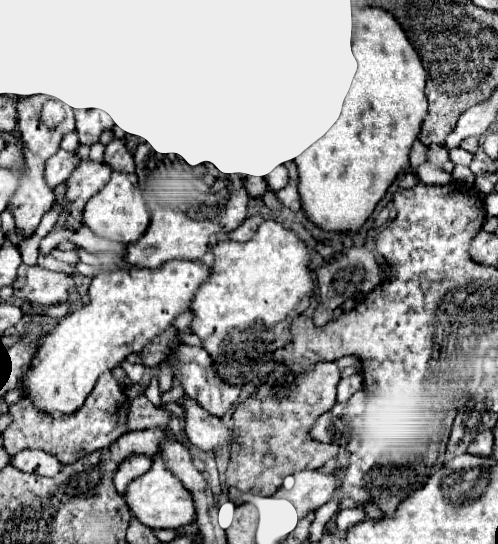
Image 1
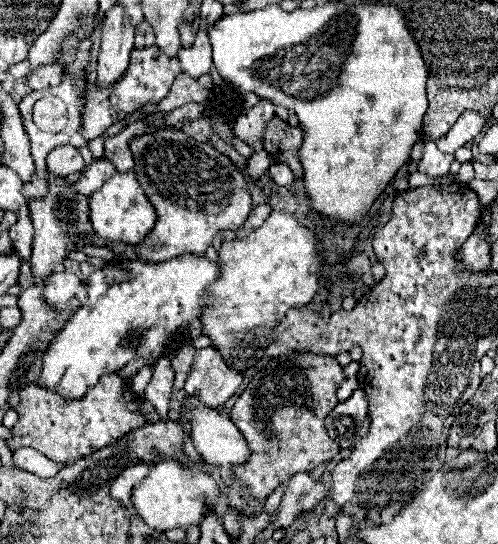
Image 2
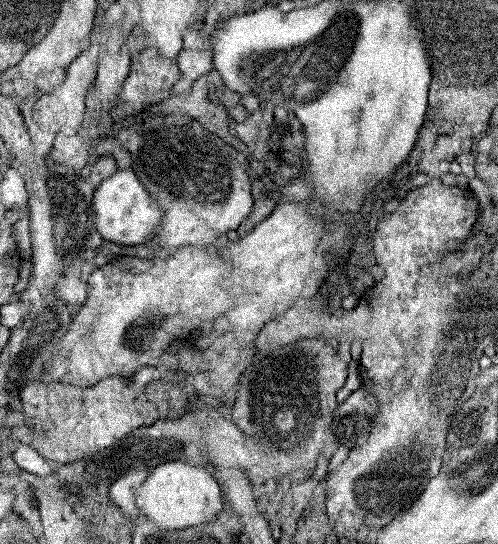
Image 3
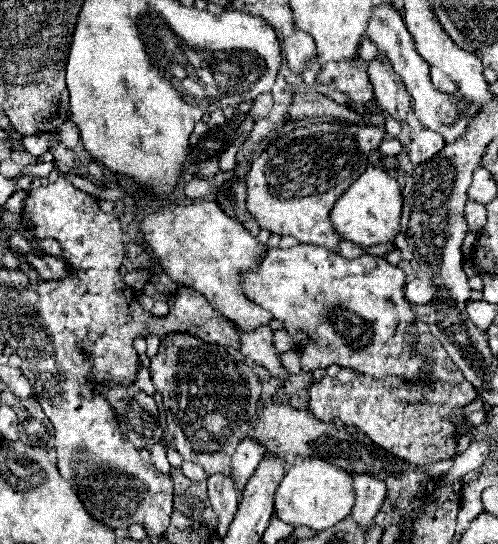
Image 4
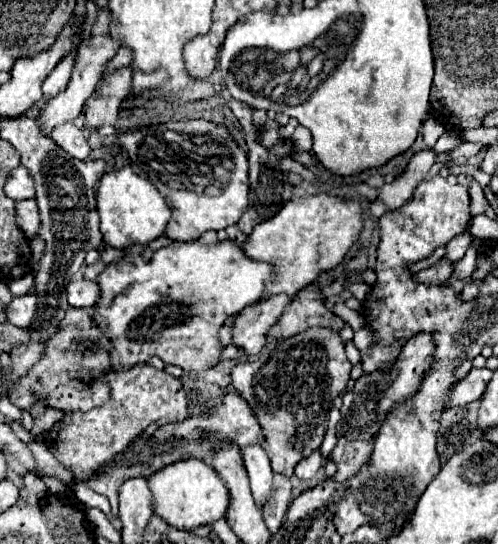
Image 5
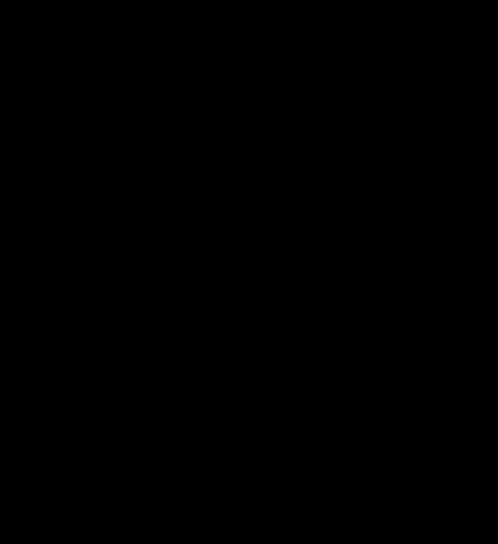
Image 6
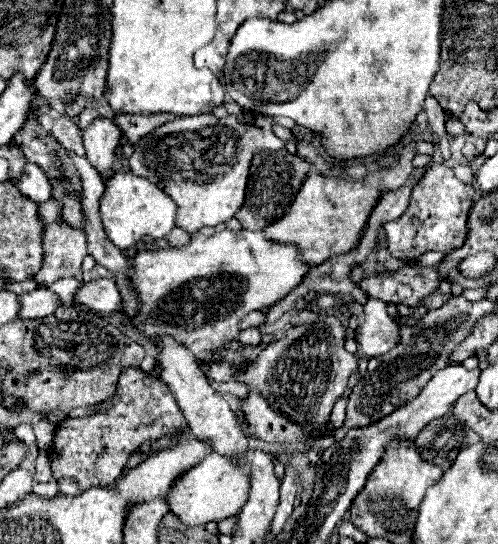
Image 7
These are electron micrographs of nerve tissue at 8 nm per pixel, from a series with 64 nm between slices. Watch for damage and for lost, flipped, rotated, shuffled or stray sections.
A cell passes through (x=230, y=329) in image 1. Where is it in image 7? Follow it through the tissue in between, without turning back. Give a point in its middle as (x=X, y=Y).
(x=328, y=215)

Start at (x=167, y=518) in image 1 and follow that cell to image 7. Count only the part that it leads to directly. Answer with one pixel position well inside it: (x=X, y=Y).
(x=218, y=489)

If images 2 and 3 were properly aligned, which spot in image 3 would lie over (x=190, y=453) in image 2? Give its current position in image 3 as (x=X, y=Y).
(x=190, y=453)

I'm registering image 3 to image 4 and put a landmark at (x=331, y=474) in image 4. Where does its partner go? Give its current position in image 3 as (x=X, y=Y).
(x=166, y=474)

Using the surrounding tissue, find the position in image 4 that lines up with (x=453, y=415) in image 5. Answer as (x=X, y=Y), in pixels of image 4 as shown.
(x=44, y=415)

